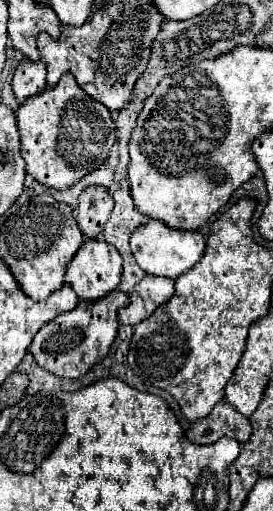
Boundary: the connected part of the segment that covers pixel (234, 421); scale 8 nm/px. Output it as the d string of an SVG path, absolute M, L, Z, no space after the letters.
M218 402L206 418L190 426L190 430L186 432L186 438L194 444L214 444L222 436L226 436L244 444L250 432L252 428L248 418L234 412L234 408L226 406L226 402Z

